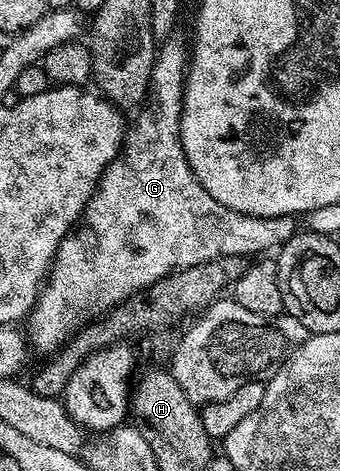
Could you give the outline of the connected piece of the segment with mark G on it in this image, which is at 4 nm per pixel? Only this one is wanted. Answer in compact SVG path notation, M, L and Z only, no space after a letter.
M172 35L159 42L152 68L148 109L141 108L135 114L136 126L125 132L119 157L115 157L101 175L99 186L88 201L82 220L66 235L66 239L62 239L36 303L26 318L26 336L31 348L41 349L44 355L55 353L81 323L111 310L136 293L143 293L155 281L161 281L178 269L216 261L219 257L247 258L248 253L264 255L267 249L279 250L298 232L298 223L293 216L248 217L245 213L227 209L212 198L210 191L206 191L194 175L180 142L184 82L190 59L186 45L177 37Z

